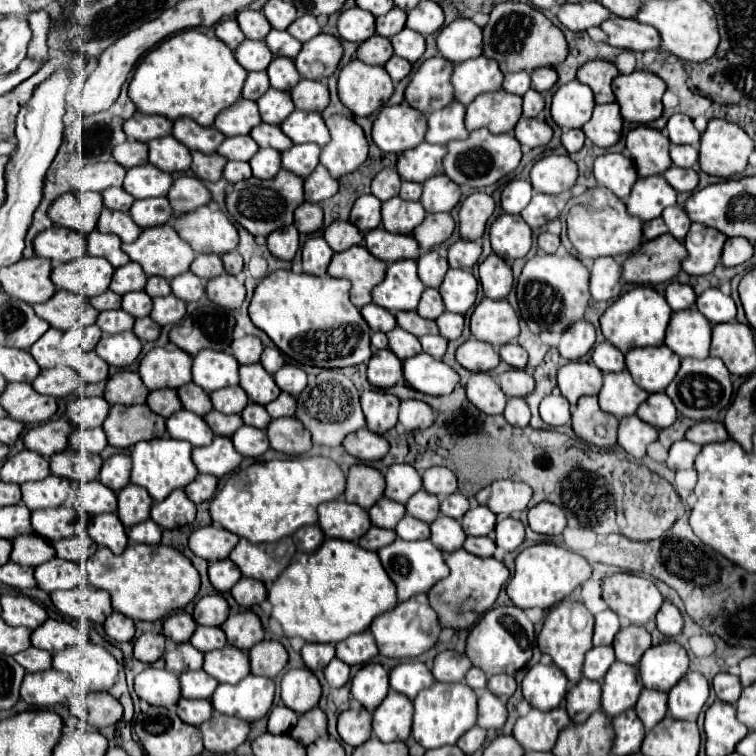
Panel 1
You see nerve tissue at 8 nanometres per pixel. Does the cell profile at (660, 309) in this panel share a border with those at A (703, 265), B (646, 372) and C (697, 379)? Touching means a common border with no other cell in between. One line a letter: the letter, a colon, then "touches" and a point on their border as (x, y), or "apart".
A: apart
B: touches (644, 346)
C: apart

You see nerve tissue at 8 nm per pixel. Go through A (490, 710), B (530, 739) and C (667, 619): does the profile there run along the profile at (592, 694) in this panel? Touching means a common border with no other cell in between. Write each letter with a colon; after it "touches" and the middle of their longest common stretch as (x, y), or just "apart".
A: apart
B: touches (567, 713)
C: apart

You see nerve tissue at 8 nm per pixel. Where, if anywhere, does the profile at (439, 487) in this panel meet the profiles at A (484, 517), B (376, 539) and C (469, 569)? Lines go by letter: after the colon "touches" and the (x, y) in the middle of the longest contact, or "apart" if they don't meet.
A: apart
B: apart
C: apart

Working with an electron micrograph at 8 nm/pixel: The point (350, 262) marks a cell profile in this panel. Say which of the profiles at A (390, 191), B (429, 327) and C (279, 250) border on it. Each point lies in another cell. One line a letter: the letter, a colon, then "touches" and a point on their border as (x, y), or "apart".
A: apart
B: apart
C: apart

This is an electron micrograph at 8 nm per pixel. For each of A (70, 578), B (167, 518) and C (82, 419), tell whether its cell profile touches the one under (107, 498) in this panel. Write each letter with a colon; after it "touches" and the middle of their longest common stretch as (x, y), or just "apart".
A: apart
B: apart
C: apart

